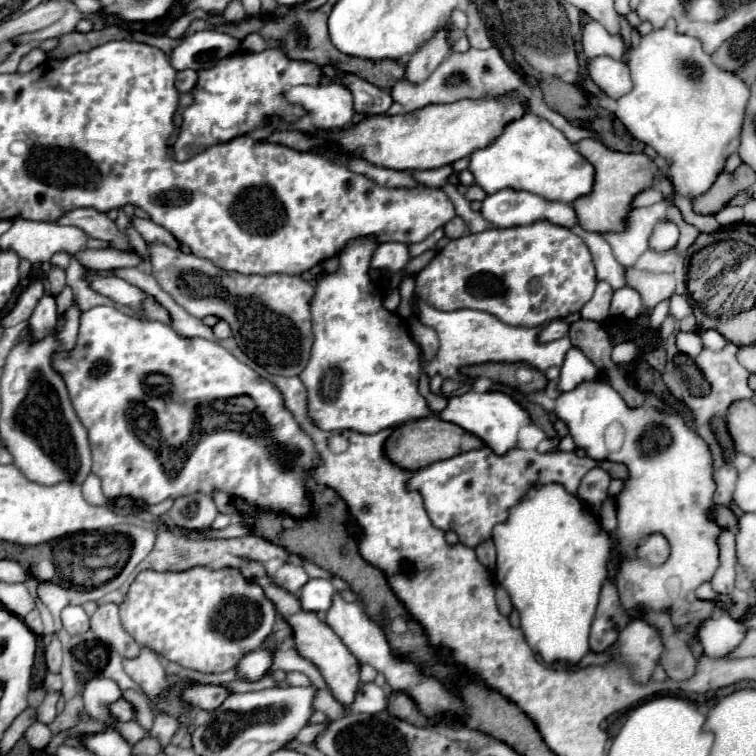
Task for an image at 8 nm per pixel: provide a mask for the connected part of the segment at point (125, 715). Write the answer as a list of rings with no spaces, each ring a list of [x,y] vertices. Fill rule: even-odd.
[[[118,700],[116,704],[112,704],[112,714],[120,720],[120,722],[130,722],[136,718],[136,710],[130,702],[122,702]]]

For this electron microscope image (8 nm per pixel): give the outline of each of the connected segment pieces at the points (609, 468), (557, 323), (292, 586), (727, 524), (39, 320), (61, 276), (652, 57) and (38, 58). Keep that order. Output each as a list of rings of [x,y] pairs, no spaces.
[[[602,460],[602,462],[598,462],[598,466],[600,466],[602,470],[606,470],[612,478],[620,478],[620,480],[626,480],[626,478],[628,478],[628,470],[626,470],[626,466],[624,466],[624,464]]]
[[[554,320],[544,328],[544,332],[540,334],[540,340],[550,342],[550,340],[564,338],[564,336],[568,336],[568,328],[570,328],[570,324],[566,324],[564,320]]]
[[[286,562],[276,574],[274,574],[274,584],[284,588],[290,594],[296,594],[306,582],[308,582],[308,574],[304,572],[302,566],[298,566],[298,562]]]
[[[716,506],[714,508],[714,518],[716,518],[716,522],[720,524],[720,526],[724,526],[724,528],[728,528],[728,530],[732,530],[732,532],[738,532],[738,518],[732,514],[732,510],[728,510],[726,506]]]
[[[44,294],[30,316],[30,332],[36,332],[36,336],[40,336],[44,328],[52,328],[52,324],[56,324],[56,316],[58,316],[58,310],[56,310],[54,296]]]
[[[52,266],[50,272],[48,272],[48,282],[50,282],[52,294],[58,294],[66,284],[66,272],[62,268],[58,268],[58,266]]]
[[[674,26],[644,34],[640,38],[640,44],[630,52],[628,68],[634,88],[618,98],[614,114],[618,116],[618,120],[622,120],[626,130],[636,140],[652,146],[670,164],[670,176],[676,194],[688,196],[690,200],[704,196],[712,188],[716,178],[724,172],[728,156],[740,146],[750,88],[738,74],[718,68],[712,62],[710,54],[704,52],[698,38],[674,32]]]
[[[32,50],[32,52],[28,52],[28,54],[22,58],[22,62],[20,62],[20,66],[18,66],[18,72],[20,72],[20,74],[28,74],[28,72],[32,72],[36,66],[40,66],[44,60],[46,60],[46,54],[44,54],[42,50]]]

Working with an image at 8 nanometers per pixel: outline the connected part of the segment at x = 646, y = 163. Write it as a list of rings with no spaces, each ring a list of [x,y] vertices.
[[[586,138],[578,142],[578,150],[584,158],[588,158],[596,168],[596,184],[592,194],[580,198],[574,202],[578,224],[588,232],[620,232],[626,228],[628,214],[632,210],[634,198],[654,186],[654,178],[658,172],[658,166],[654,160],[646,154],[624,154],[610,150],[604,142]]]

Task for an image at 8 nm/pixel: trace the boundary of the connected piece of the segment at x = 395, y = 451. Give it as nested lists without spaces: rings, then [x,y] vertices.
[[[436,414],[436,416],[428,416],[428,418],[406,422],[400,428],[396,428],[394,434],[390,436],[388,444],[386,444],[386,452],[402,468],[420,470],[420,468],[426,468],[426,466],[430,466],[434,462],[448,460],[452,456],[458,456],[458,454],[464,454],[464,452],[470,452],[470,450],[478,450],[482,446],[484,446],[484,442],[478,436],[466,432],[458,424],[444,422]]]

